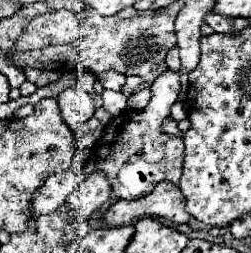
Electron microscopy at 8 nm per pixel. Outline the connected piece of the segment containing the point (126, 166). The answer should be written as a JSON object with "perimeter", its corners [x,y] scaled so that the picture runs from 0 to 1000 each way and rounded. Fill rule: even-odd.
{"perimeter":[[[649,281],[598,340],[602,399],[570,439],[506,431],[474,462],[442,470],[418,502],[410,542],[378,573],[371,628],[339,644],[331,700],[410,676],[442,723],[450,771],[474,787],[546,787],[578,763],[610,755],[633,715],[713,723],[721,700],[721,644],[729,644],[729,549],[705,534],[673,534],[641,518],[641,478],[673,455],[681,415],[713,383],[713,289],[705,281]]]}

